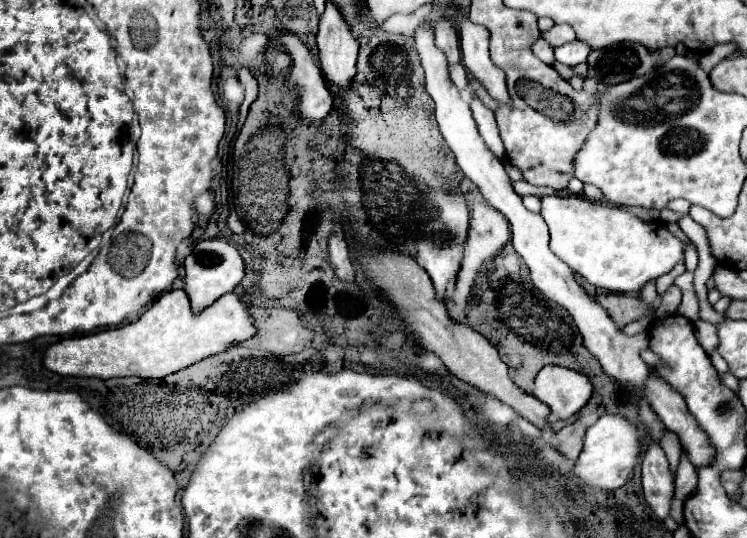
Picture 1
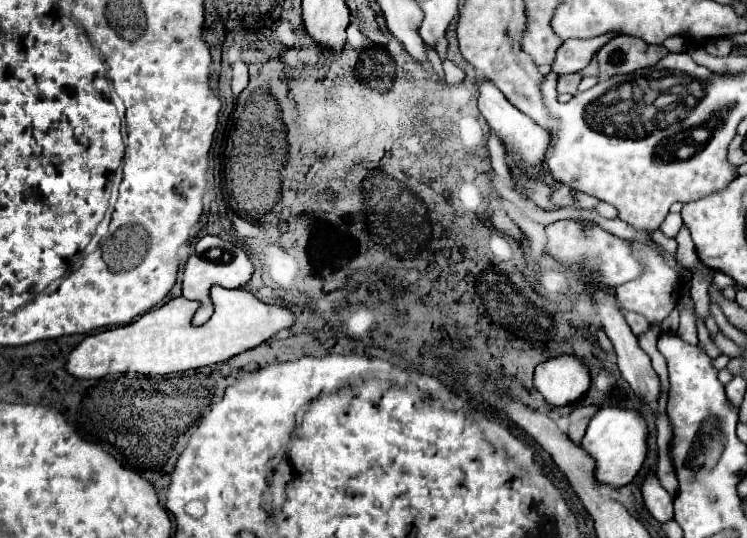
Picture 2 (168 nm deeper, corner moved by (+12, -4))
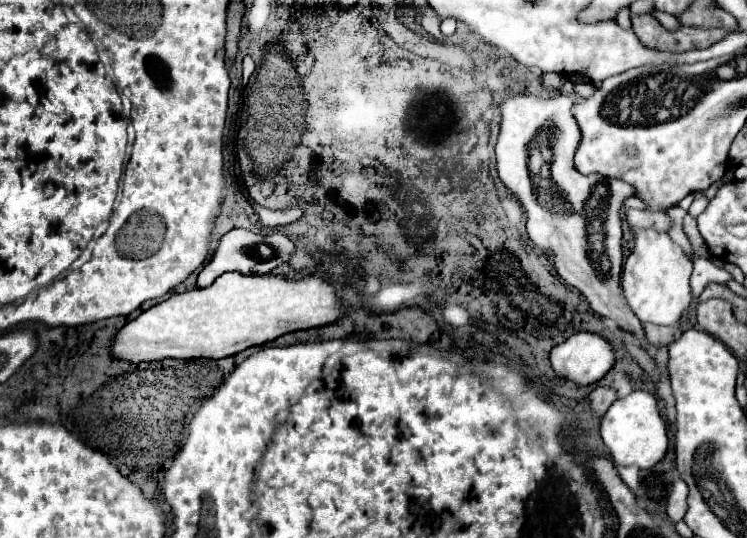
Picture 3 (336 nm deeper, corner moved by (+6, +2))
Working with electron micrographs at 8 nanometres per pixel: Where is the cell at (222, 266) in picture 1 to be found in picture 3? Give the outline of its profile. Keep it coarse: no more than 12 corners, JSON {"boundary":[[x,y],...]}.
{"boundary":[[230,230],[198,276],[268,274],[296,246],[284,232]]}

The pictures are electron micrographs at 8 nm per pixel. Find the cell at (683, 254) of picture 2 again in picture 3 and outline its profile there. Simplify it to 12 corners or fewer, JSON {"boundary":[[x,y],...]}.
{"boundary":[[694,192],[688,212],[696,218],[710,200],[704,192]]}

